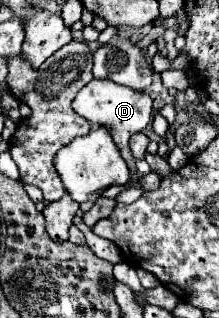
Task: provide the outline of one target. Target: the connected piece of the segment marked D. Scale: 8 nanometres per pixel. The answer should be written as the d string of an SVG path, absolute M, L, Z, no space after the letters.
M94 78L94 80L90 80L90 82L76 94L72 108L74 108L80 116L84 116L86 120L90 120L92 124L100 124L100 126L106 126L106 128L112 130L112 136L114 136L118 148L122 150L124 160L128 162L128 166L130 166L130 170L132 170L132 178L134 178L132 182L128 182L128 184L122 186L111 186L102 193L103 197L115 199L120 192L136 184L136 170L134 170L136 160L134 160L132 152L130 152L128 138L130 138L134 132L142 132L142 130L148 126L148 122L150 122L150 118L152 118L152 98L150 98L146 92L136 92L136 90L132 90L132 88L128 88L128 86L120 86L120 84L112 82L112 80L104 80L104 78L96 80L96 78Z

